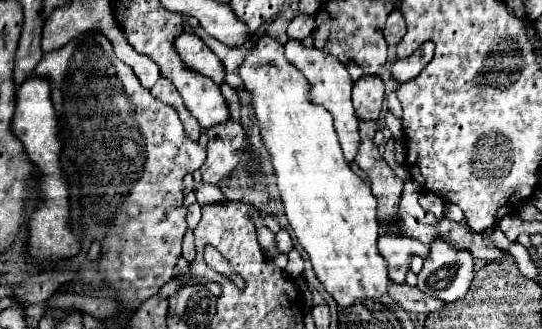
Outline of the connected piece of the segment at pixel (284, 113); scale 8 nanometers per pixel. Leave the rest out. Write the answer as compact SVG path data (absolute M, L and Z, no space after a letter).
M267 35L257 39L239 75L253 97L253 109L261 125L263 143L271 153L285 215L325 291L337 301L339 309L345 309L355 299L375 299L397 307L387 293L387 261L377 251L377 199L343 159L331 113L309 101L305 77L285 61L283 45Z

